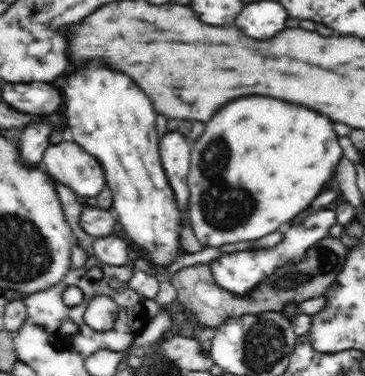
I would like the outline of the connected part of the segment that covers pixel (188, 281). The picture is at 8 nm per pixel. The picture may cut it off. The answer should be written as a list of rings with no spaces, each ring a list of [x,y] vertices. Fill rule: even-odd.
[[[330,236],[316,241],[306,255],[298,263],[286,263],[276,267],[274,273],[266,275],[250,293],[236,295],[214,283],[210,274],[209,264],[195,264],[184,267],[172,274],[170,284],[176,288],[177,299],[192,313],[192,317],[198,321],[198,327],[218,327],[228,319],[236,315],[259,314],[264,312],[282,313],[283,309],[291,303],[300,304],[306,299],[317,298],[334,283],[334,279],[346,261],[346,245],[337,238]]]

